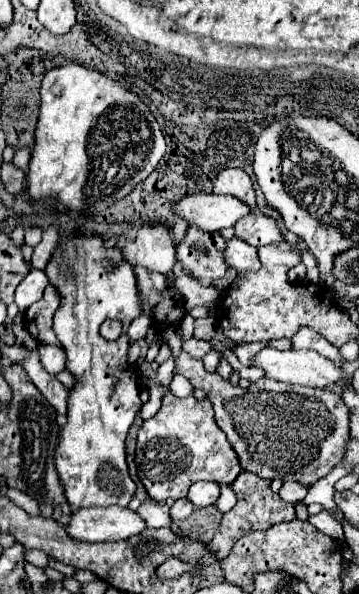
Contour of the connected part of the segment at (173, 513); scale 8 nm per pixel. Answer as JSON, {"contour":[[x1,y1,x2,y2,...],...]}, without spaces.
{"contour":[[178,499,172,507,170,507,170,519,172,521,182,521,186,517,190,517,192,513,192,503,188,499]]}

